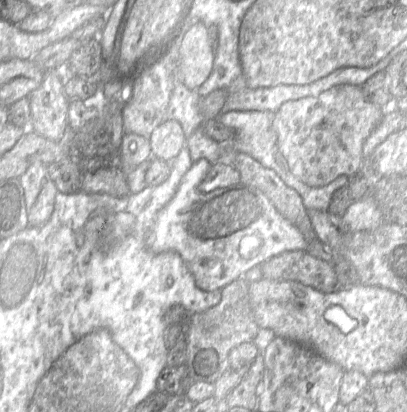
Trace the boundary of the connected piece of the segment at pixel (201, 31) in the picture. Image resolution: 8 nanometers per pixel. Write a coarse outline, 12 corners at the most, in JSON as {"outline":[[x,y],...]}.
{"outline":[[205,23],[183,34],[179,70],[196,90],[209,77],[214,53]]}

